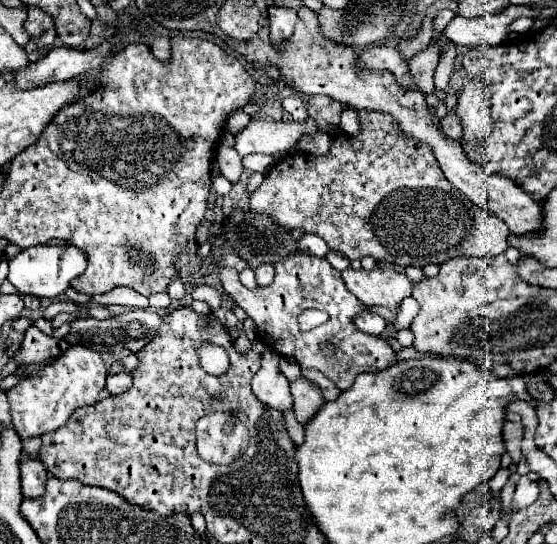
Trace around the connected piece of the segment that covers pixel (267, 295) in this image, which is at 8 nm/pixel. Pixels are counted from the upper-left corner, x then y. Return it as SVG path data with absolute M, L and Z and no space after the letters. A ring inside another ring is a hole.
M293 253L289 255L289 259L281 259L275 263L275 281L271 285L257 287L253 291L241 285L235 269L223 269L221 281L223 281L225 293L231 295L235 305L245 309L247 315L255 321L257 337L261 343L265 343L267 349L273 349L279 355L297 361L301 367L311 367L321 371L341 391L353 385L355 375L365 371L371 371L371 373L383 371L397 361L395 351L385 339L361 333L353 327L353 315L361 313L365 305L347 291L341 279L341 273L333 269L323 257ZM305 309L327 311L329 321L307 333L301 333L297 329L297 315ZM323 341L333 343L335 347L333 355L327 355L321 351Z

